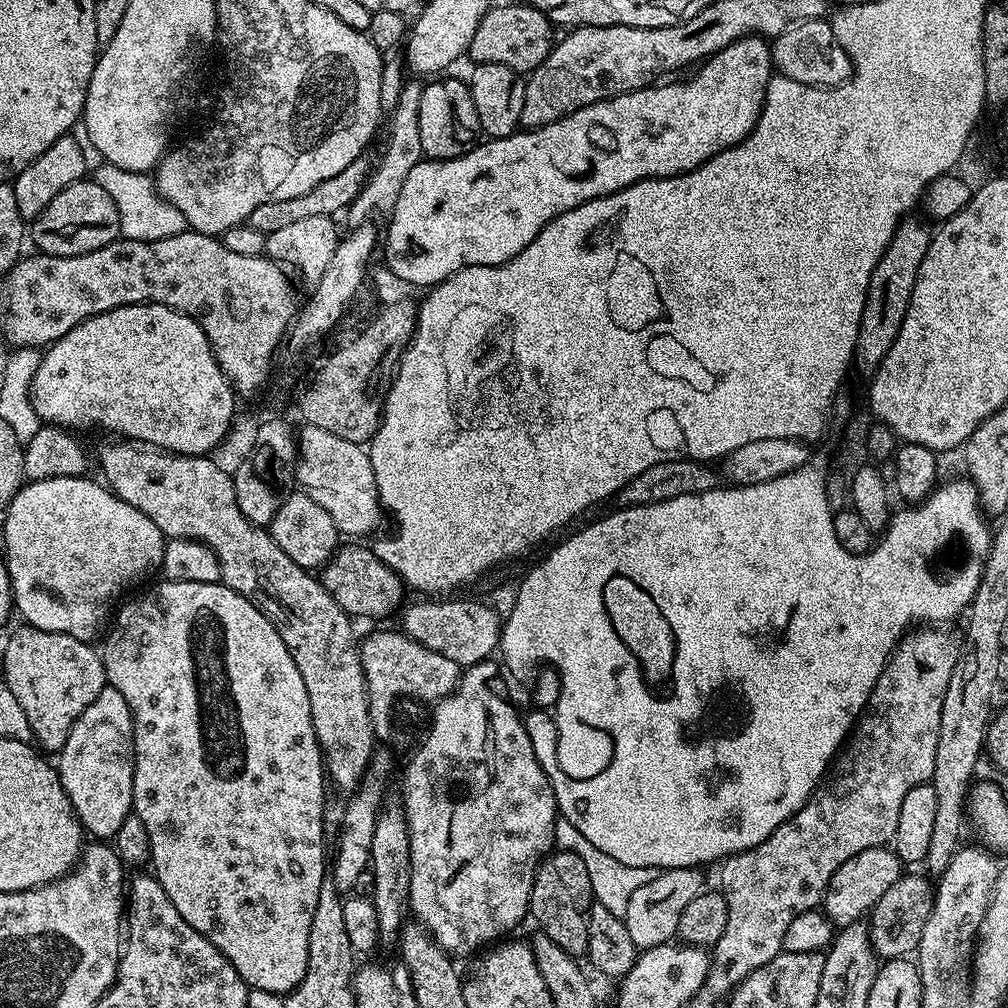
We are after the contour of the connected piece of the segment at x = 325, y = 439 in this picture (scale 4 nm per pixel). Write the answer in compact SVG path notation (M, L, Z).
M304 424L298 432L298 451L296 454L296 484L330 518L334 518L337 533L344 538L360 538L368 536L380 528L380 523L386 520L384 505L380 503L380 495L374 482L374 466L370 462L367 451L354 442L346 442L346 438L338 438L338 434L330 434L330 430L321 430L313 424Z

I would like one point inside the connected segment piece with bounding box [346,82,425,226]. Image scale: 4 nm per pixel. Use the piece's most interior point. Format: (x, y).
(403, 151)

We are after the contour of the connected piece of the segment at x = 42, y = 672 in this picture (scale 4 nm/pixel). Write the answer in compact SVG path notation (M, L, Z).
M20 626L4 648L2 679L6 682L6 686L10 686L10 694L18 698L18 706L22 706L23 712L26 713L26 722L30 722L33 741L45 753L56 754L62 746L66 746L66 738L70 738L70 730L74 722L78 722L78 714L82 714L82 710L86 710L86 706L90 706L90 702L94 702L94 698L98 698L98 694L102 694L102 690L106 687L104 663L100 652L92 647L89 641L70 638L70 634Z

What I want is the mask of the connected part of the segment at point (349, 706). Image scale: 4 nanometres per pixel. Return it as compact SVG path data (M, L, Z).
M123 438L104 444L100 448L100 472L103 483L111 488L112 493L122 502L142 510L154 526L168 540L196 540L199 544L207 544L220 563L220 578L227 588L232 588L242 598L249 600L265 618L278 630L278 638L286 642L286 650L290 650L290 658L294 658L294 666L298 666L298 674L302 674L302 682L306 682L306 694L310 694L310 714L314 722L314 734L320 743L322 759L326 767L326 776L344 791L344 794L355 792L364 773L368 770L368 762L374 755L372 747L378 744L375 728L370 722L372 705L368 695L368 683L362 670L358 636L352 633L353 621L330 598L323 583L316 580L311 571L298 566L274 542L271 531L267 527L250 522L246 514L238 508L236 491L232 481L233 473L219 468L214 461L203 456L177 456L165 452L162 448L153 448L151 444L129 442Z

